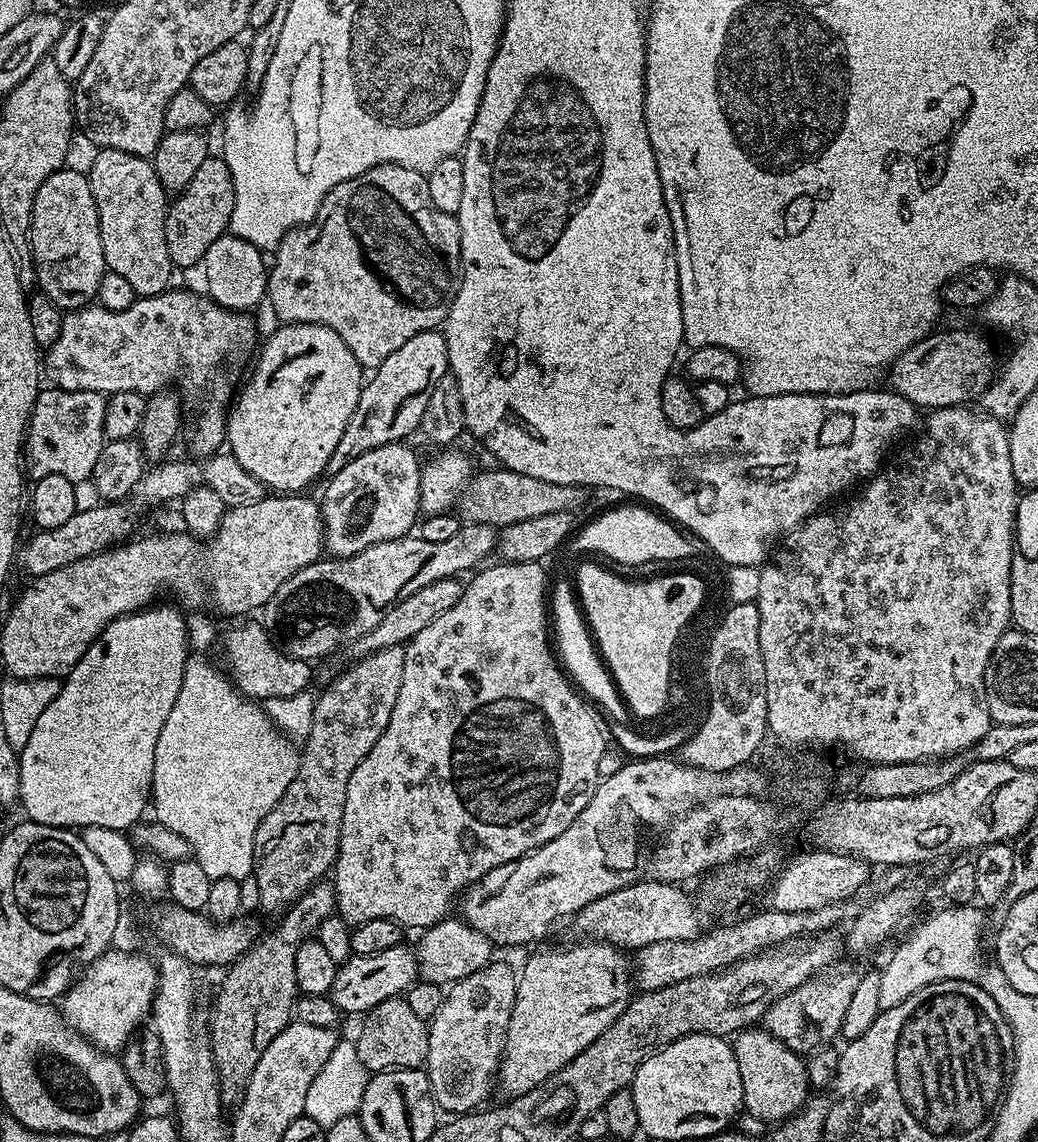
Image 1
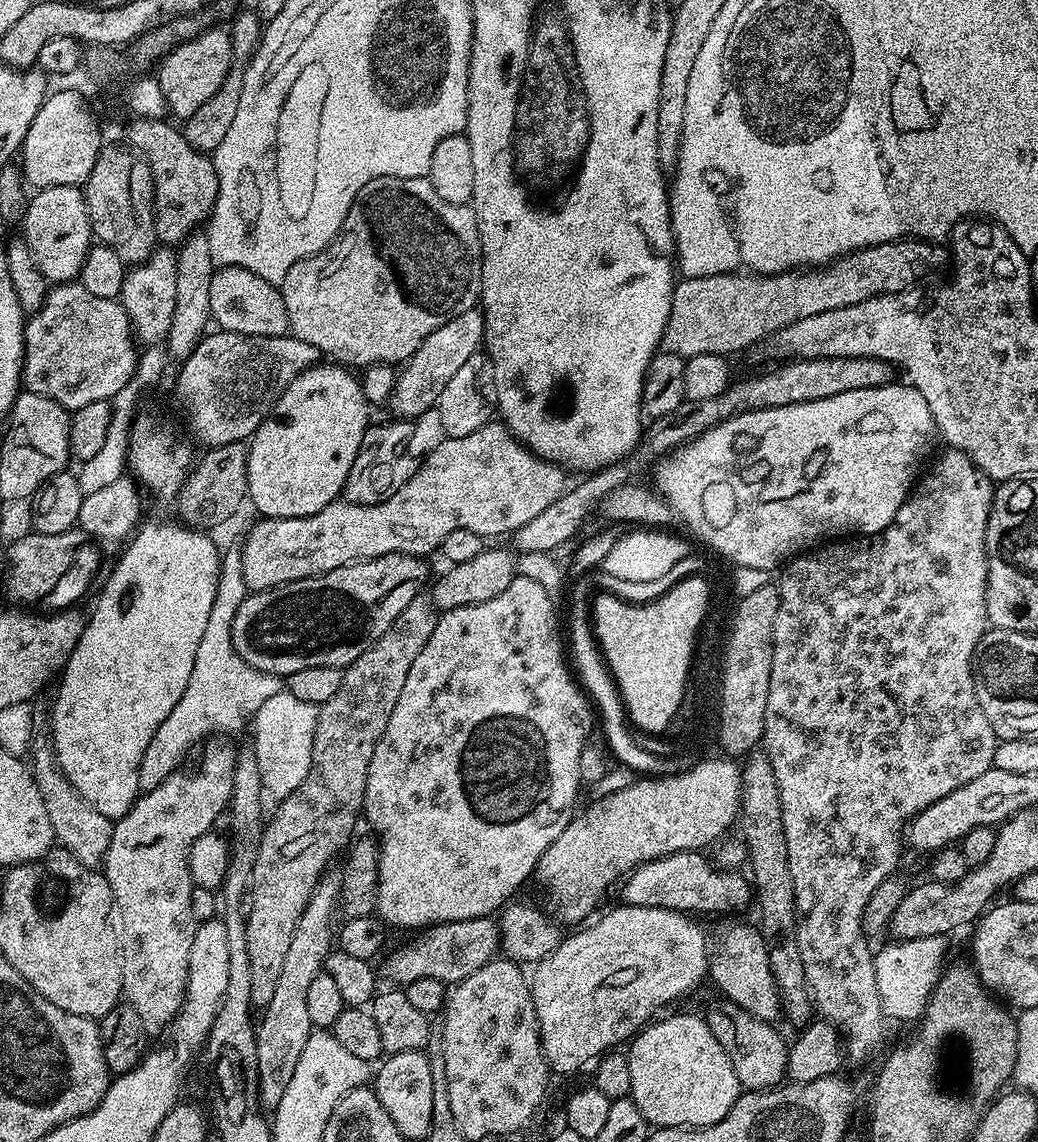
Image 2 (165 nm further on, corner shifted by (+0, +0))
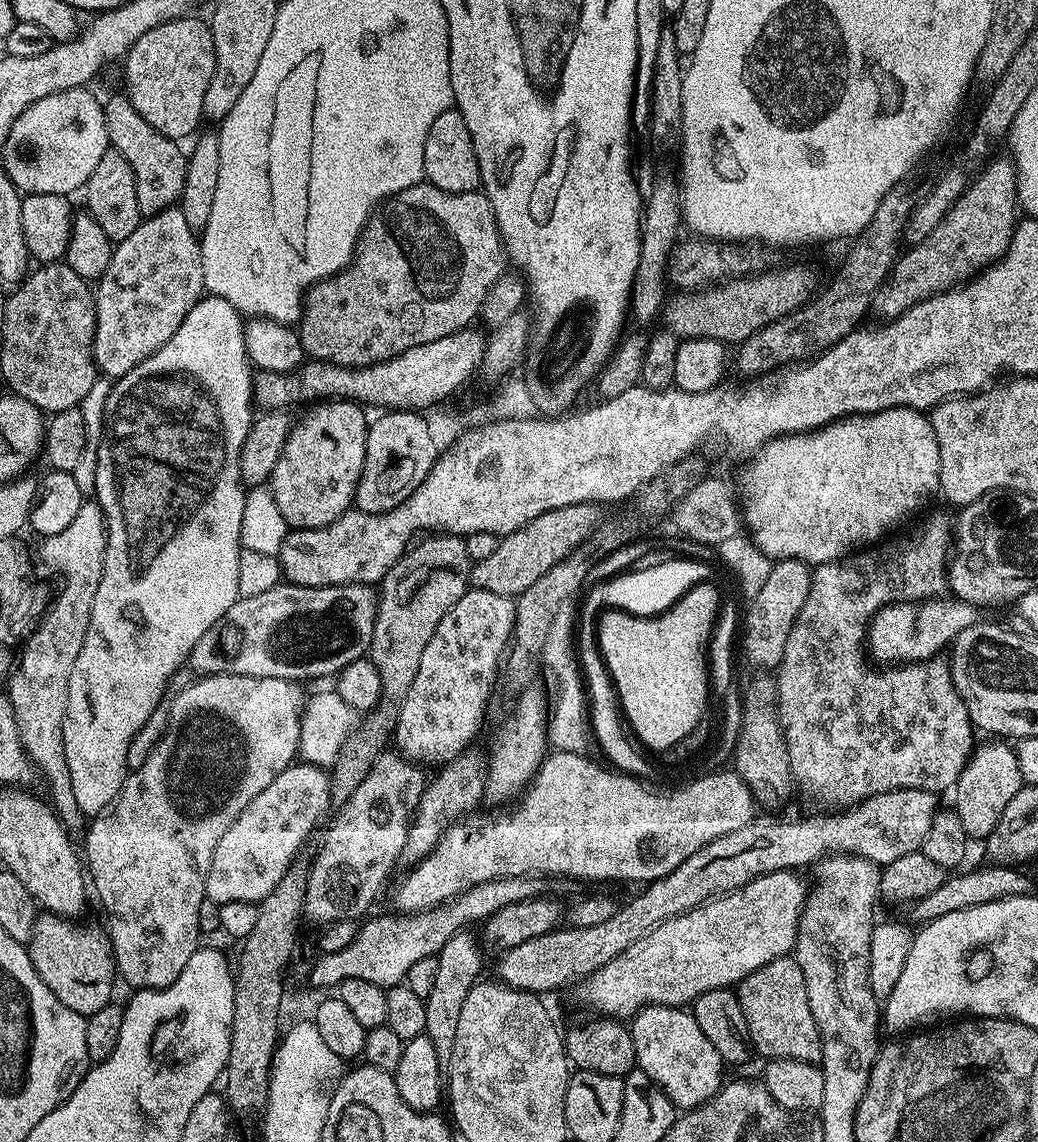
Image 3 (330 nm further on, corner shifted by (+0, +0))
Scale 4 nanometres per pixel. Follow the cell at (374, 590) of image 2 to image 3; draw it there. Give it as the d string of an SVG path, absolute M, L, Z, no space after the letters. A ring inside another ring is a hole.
M281 582L266 594L241 596L226 610L226 614L198 642L188 655L187 667L205 676L253 676L254 678L282 678L293 682L315 681L318 676L340 673L350 662L361 659L371 649L378 596L367 584L339 584L307 588Z

